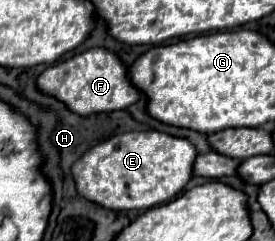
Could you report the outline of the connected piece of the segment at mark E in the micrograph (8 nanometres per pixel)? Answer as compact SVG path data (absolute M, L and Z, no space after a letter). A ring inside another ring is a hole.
M158 131L114 135L88 149L70 167L76 191L86 201L114 211L150 209L178 195L192 177L196 149L190 141Z

